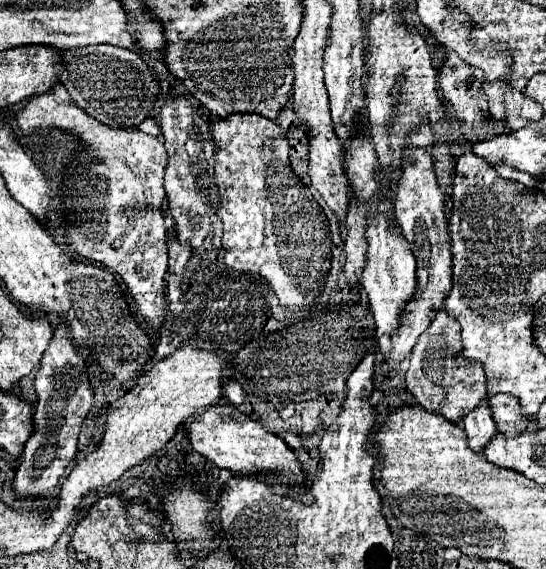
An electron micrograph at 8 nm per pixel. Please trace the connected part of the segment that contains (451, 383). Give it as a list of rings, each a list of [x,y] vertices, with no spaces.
[[[438,310],[432,324],[418,338],[410,366],[406,372],[406,390],[430,412],[436,412],[450,422],[456,422],[466,414],[466,410],[474,410],[482,398],[486,398],[486,376],[480,364],[468,362],[462,356],[462,340],[458,322],[446,314],[446,310]]]

